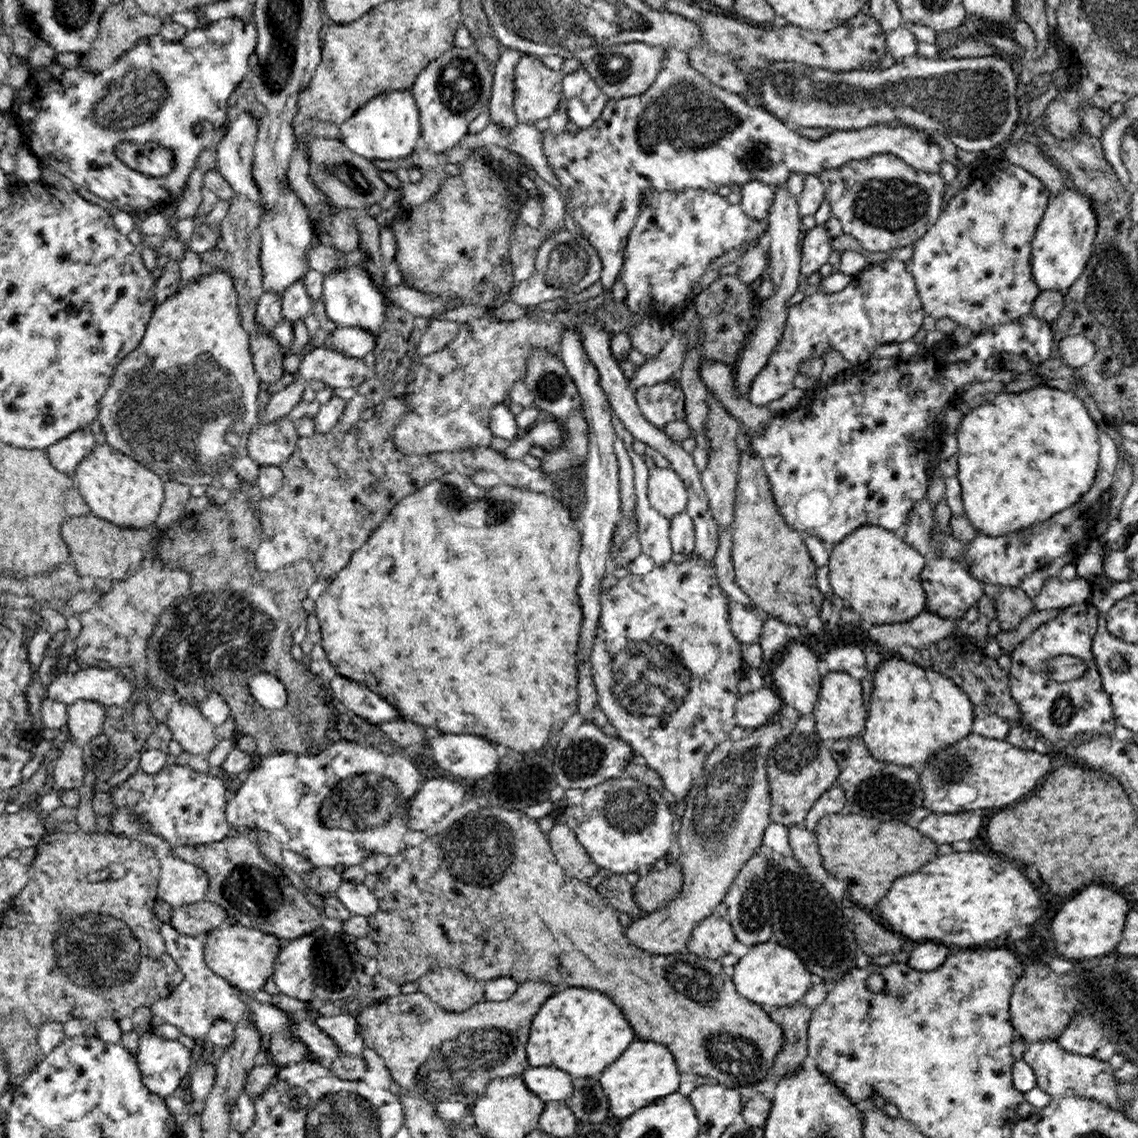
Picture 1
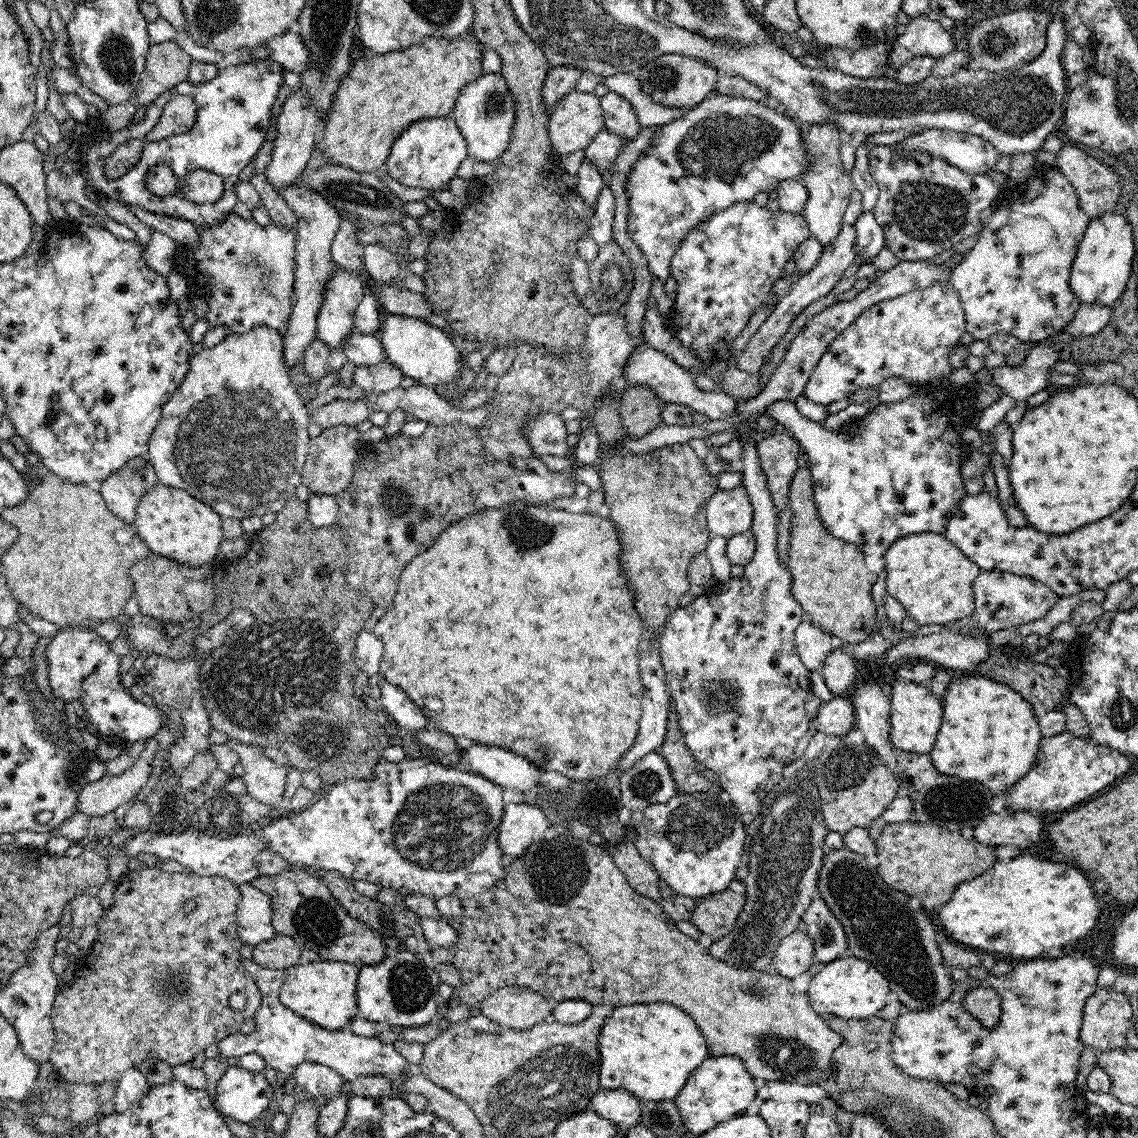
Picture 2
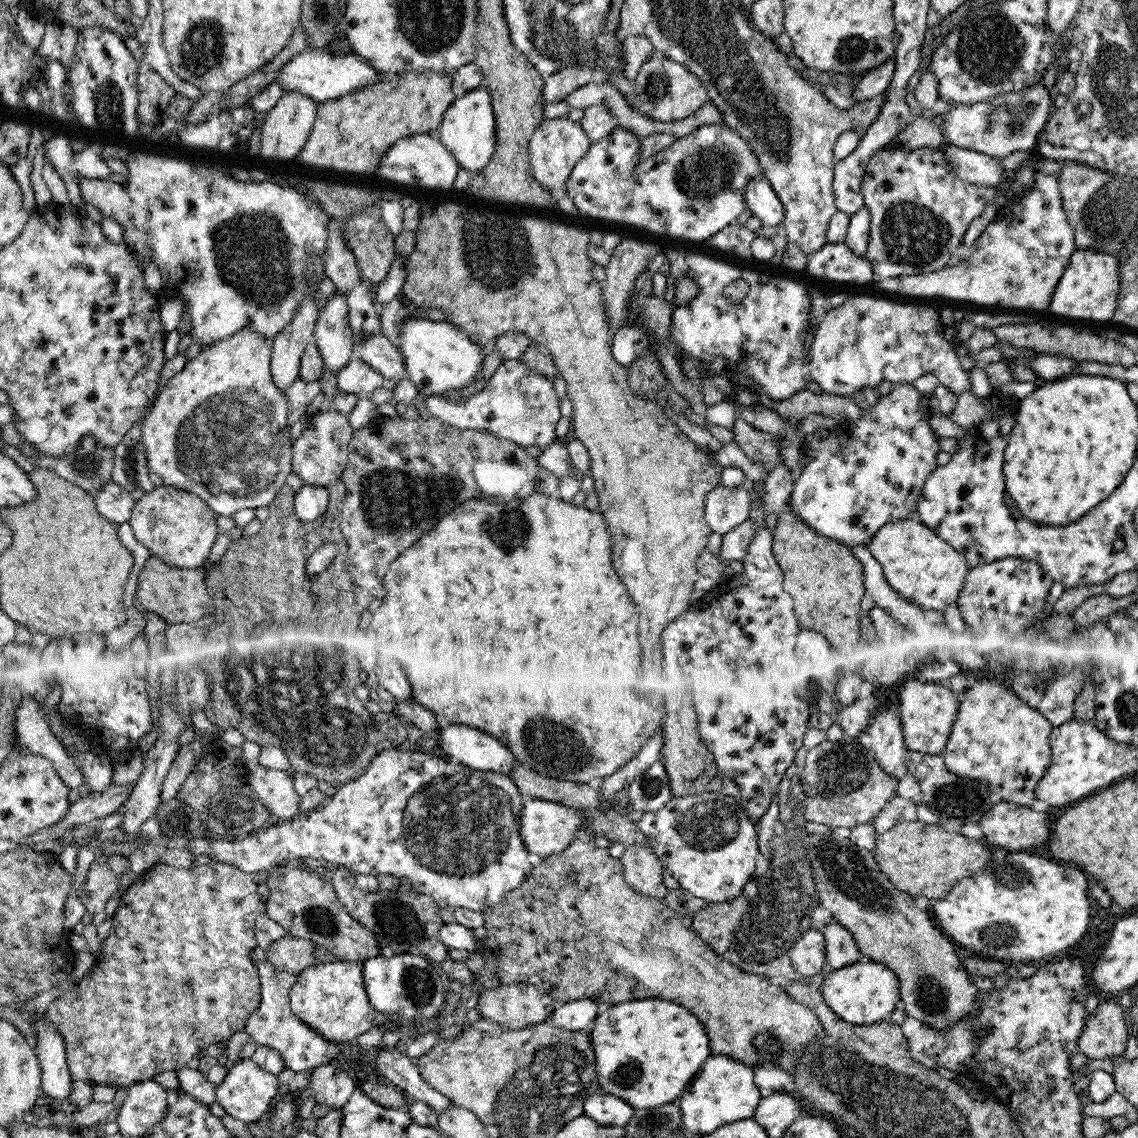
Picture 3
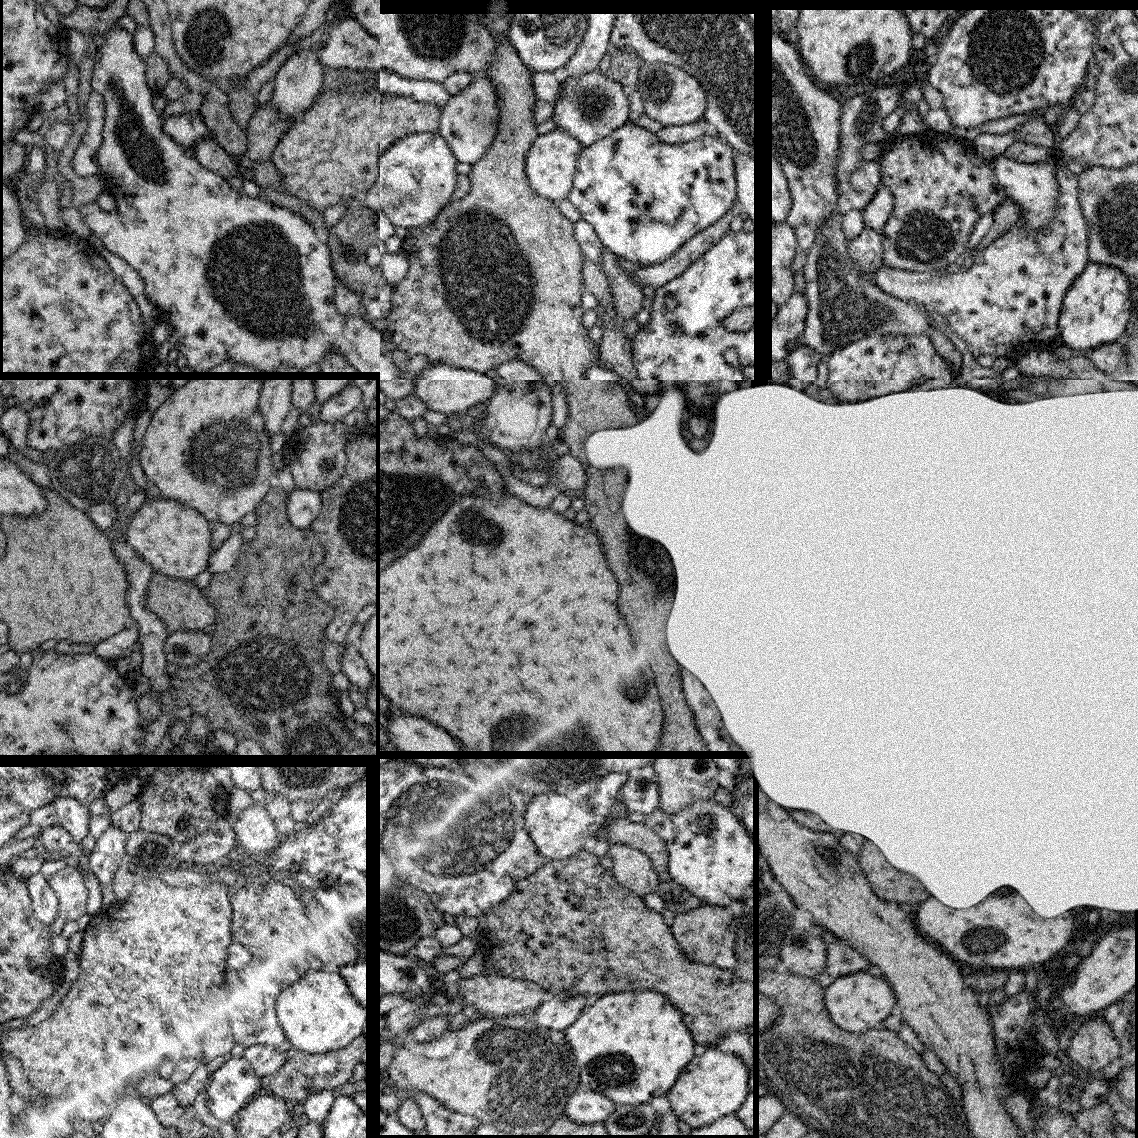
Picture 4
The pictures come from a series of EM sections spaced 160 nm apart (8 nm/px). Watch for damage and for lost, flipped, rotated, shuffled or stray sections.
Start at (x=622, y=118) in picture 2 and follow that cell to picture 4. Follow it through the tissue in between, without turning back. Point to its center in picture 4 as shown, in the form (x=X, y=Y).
(x=591, y=107)

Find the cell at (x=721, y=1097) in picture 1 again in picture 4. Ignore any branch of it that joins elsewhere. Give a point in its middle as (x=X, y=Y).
(x=765, y=1112)

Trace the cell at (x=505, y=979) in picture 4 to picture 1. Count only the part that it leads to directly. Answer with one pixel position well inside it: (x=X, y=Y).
(x=454, y=991)

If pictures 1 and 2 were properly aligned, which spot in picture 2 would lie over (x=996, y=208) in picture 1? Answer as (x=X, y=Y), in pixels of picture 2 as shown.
(x=1042, y=209)

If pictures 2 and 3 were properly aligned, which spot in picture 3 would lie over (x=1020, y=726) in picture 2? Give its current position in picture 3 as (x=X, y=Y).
(x=1029, y=719)

